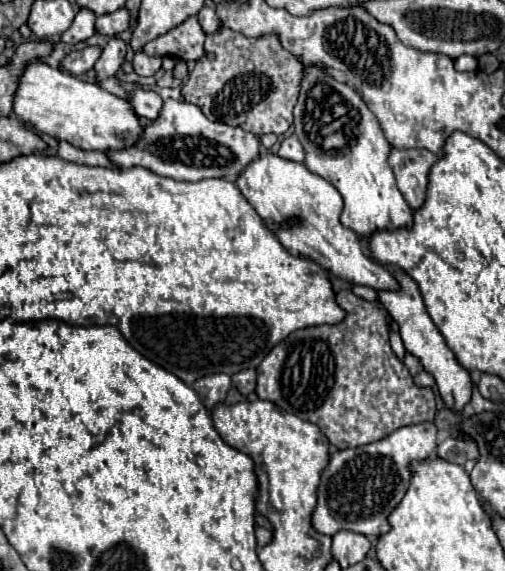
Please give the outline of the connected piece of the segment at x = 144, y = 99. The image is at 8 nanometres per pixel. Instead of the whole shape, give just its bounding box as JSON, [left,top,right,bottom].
[132,90,162,122]

